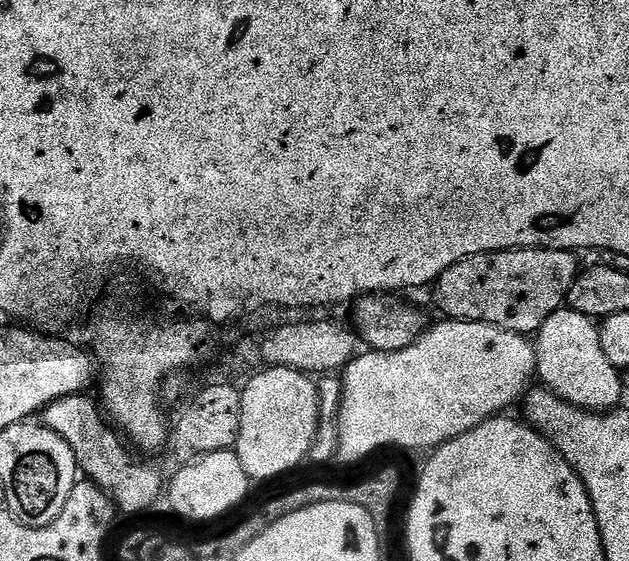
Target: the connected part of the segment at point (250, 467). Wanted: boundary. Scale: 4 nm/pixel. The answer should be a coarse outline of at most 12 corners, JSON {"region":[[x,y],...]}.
{"region":[[261,369],[240,392],[234,450],[249,480],[308,459],[311,374]]}

